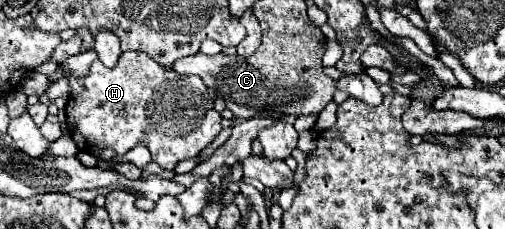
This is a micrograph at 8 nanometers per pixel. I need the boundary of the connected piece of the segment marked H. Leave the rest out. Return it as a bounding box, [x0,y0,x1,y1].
[65,51,221,169]

